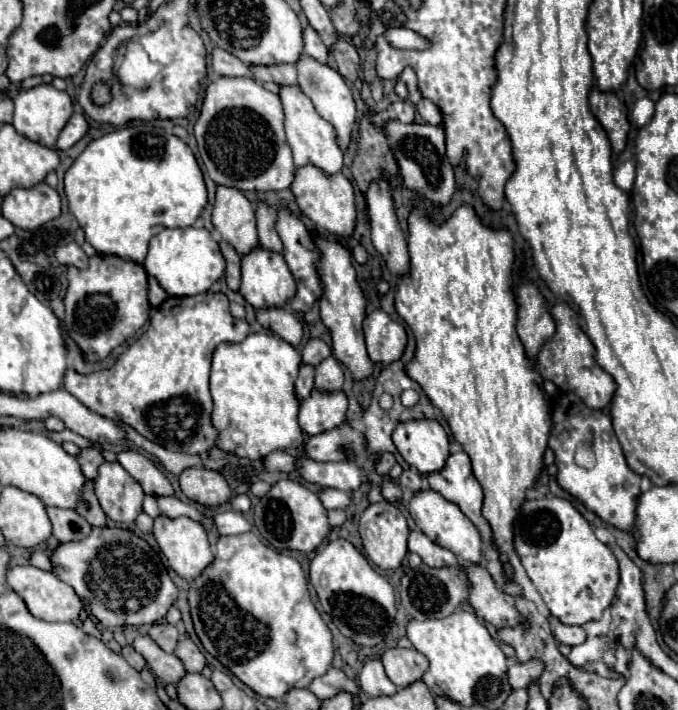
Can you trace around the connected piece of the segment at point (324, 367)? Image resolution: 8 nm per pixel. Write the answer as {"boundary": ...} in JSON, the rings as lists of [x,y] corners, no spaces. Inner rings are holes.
{"boundary":[[[334,357],[324,359],[324,363],[320,363],[316,367],[316,381],[314,381],[316,389],[338,391],[338,389],[342,389],[342,383],[344,383],[344,371]]]}

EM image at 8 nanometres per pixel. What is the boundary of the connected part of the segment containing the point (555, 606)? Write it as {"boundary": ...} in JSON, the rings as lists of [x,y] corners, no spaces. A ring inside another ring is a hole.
{"boundary":[[[552,495],[544,499],[524,499],[518,511],[518,521],[514,521],[514,549],[528,577],[536,585],[544,603],[548,605],[550,613],[566,625],[584,625],[588,621],[600,619],[602,611],[610,607],[616,599],[616,589],[620,583],[618,561],[610,547],[596,539],[588,521],[574,509],[574,505],[568,499]]]}

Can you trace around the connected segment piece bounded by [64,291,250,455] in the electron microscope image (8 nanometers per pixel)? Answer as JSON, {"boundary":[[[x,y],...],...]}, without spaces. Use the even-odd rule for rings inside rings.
{"boundary":[[[202,293],[194,297],[168,297],[150,317],[150,327],[136,339],[110,369],[90,375],[68,371],[64,389],[108,419],[124,421],[140,435],[168,447],[170,451],[200,455],[216,443],[212,427],[212,397],[208,389],[212,353],[220,343],[240,343],[248,335],[248,323],[230,315],[224,293]]]}

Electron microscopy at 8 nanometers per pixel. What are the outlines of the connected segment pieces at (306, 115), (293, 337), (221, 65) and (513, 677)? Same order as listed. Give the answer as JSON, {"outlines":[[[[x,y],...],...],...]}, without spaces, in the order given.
{"outlines":[[[[280,87],[280,101],[284,107],[284,115],[286,115],[286,139],[294,153],[296,169],[304,165],[314,165],[326,175],[340,173],[342,171],[342,151],[336,143],[334,127],[316,113],[312,101],[304,95],[304,91],[300,87]]],[[[274,307],[274,309],[264,309],[264,311],[256,311],[256,317],[258,317],[258,323],[276,333],[280,339],[284,339],[286,343],[290,343],[292,347],[300,345],[302,341],[302,323],[286,309],[280,309],[280,307]]],[[[224,49],[212,51],[212,69],[222,77],[250,77],[252,79],[250,69],[244,63],[240,63],[240,59],[236,59],[232,53]]],[[[530,659],[526,663],[516,663],[508,669],[508,681],[514,689],[526,689],[532,683],[538,683],[544,671],[544,663],[540,659]]]]}

